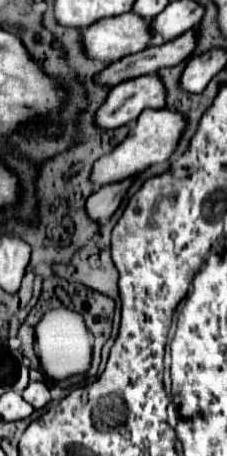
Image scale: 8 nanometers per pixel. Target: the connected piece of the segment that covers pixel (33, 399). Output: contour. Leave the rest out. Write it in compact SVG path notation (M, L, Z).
M32 381L32 383L24 389L22 397L24 397L30 405L34 405L36 409L40 409L40 407L48 405L48 401L50 401L50 391L48 391L48 387L46 387L44 381Z

